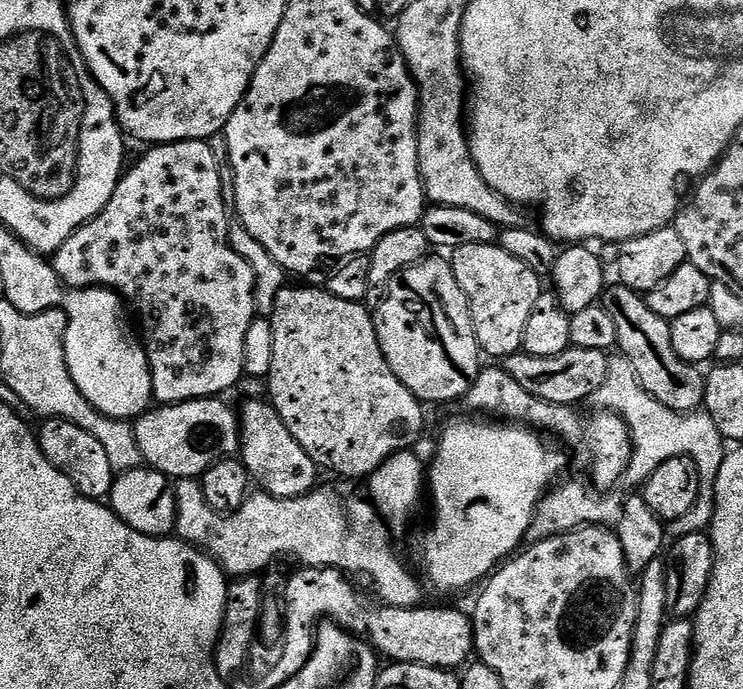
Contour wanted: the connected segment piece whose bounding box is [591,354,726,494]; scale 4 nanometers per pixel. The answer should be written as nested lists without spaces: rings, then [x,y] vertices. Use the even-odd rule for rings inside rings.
[[[622,354],[609,359],[606,382],[598,386],[591,403],[596,404],[597,409],[614,412],[622,417],[632,435],[632,457],[626,473],[629,493],[639,493],[652,470],[662,466],[662,462],[670,462],[670,458],[675,456],[689,456],[698,466],[701,483],[715,485],[716,472],[722,470],[726,455],[726,441],[722,434],[718,434],[714,418],[710,418],[710,414],[703,410],[675,412],[670,410],[670,406],[662,406],[662,402],[658,402],[641,386],[634,366]]]

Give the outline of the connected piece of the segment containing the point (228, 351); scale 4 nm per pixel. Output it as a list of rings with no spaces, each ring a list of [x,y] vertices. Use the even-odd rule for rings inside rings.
[[[175,140],[172,144],[158,144],[147,149],[148,153],[137,162],[136,165],[129,167],[125,175],[120,177],[118,186],[114,190],[114,194],[110,198],[110,202],[103,208],[99,214],[90,221],[89,224],[84,224],[78,231],[70,238],[66,238],[66,242],[60,249],[51,257],[50,263],[54,271],[58,274],[58,278],[68,288],[110,288],[125,305],[130,306],[131,311],[137,312],[140,315],[139,327],[142,329],[142,343],[148,349],[148,361],[150,362],[150,374],[152,375],[152,395],[157,405],[163,406],[166,404],[185,404],[188,400],[207,400],[209,398],[219,397],[220,392],[224,392],[227,388],[235,386],[239,380],[244,376],[244,347],[246,346],[246,330],[250,330],[252,321],[257,319],[256,303],[254,302],[254,293],[256,293],[256,279],[254,278],[254,270],[250,266],[250,262],[246,262],[238,253],[233,250],[228,244],[228,225],[230,223],[229,209],[225,208],[222,202],[222,182],[220,181],[220,167],[214,158],[214,150],[211,143],[206,140]]]

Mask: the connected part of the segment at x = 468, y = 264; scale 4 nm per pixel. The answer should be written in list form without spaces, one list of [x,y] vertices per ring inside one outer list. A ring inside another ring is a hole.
[[[499,243],[462,246],[451,253],[450,259],[454,278],[458,278],[458,286],[462,286],[472,311],[474,334],[480,343],[481,353],[485,357],[507,358],[521,351],[526,322],[542,291],[541,277],[536,276],[526,262],[518,262],[518,258],[500,247]]]

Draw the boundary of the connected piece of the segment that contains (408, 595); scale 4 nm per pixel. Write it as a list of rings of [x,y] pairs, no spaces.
[[[180,478],[174,487],[175,535],[211,556],[229,577],[255,577],[260,574],[256,572],[270,567],[275,560],[289,556],[306,568],[339,568],[353,577],[365,576],[381,605],[419,608],[425,603],[425,585],[408,573],[398,557],[392,556],[393,533],[371,499],[356,500],[347,508],[332,492],[313,490],[298,498],[274,498],[260,490],[257,496],[249,495],[238,511],[225,514],[215,512],[206,502],[199,479]]]

